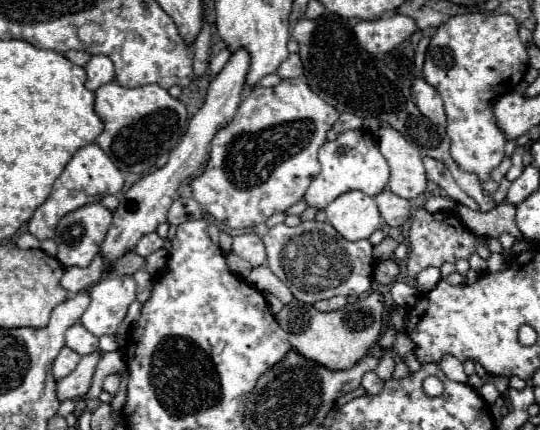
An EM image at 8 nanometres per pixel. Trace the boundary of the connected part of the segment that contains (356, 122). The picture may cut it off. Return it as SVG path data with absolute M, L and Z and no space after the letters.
M341 113L339 119L337 119L337 123L333 125L333 129L337 133L345 133L349 129L361 129L361 127L363 127L363 119L357 117L357 115L353 115L353 113Z

